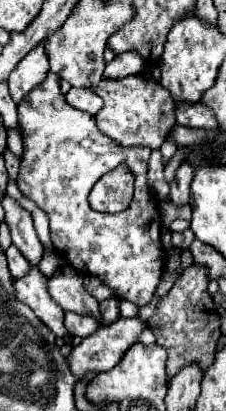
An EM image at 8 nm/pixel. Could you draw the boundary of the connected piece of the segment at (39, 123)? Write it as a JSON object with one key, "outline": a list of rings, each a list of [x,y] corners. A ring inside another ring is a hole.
{"outline":[[[48,73],[46,81],[32,89],[22,103],[18,103],[18,119],[22,127],[22,139],[24,139],[24,157],[20,161],[20,175],[18,175],[18,187],[20,191],[36,201],[36,205],[46,211],[50,219],[50,237],[60,257],[64,257],[74,269],[100,277],[102,283],[106,283],[110,289],[118,293],[120,299],[128,299],[136,303],[138,307],[144,307],[154,299],[154,293],[158,289],[158,283],[162,279],[162,267],[166,261],[166,253],[160,243],[160,211],[158,201],[150,193],[146,185],[146,161],[152,153],[152,149],[146,147],[126,147],[122,149],[118,143],[108,139],[104,133],[98,131],[94,117],[88,113],[82,113],[80,109],[74,109],[66,103],[62,91],[60,91],[60,79],[54,77],[54,73]],[[120,163],[126,163],[130,171],[136,175],[136,193],[132,199],[130,209],[122,213],[98,213],[90,209],[88,205],[88,193],[102,177],[104,173],[112,171]]]}

